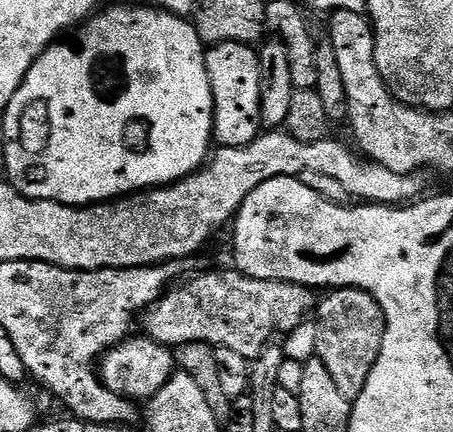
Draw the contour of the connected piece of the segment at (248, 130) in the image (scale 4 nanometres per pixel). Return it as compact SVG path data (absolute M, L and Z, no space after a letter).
M227 40L212 45L206 51L205 64L208 66L209 81L213 87L213 126L216 139L221 139L222 145L233 146L238 141L245 142L256 137L259 124L255 117L261 111L263 87L263 61L258 49L248 44L240 44L237 40Z

